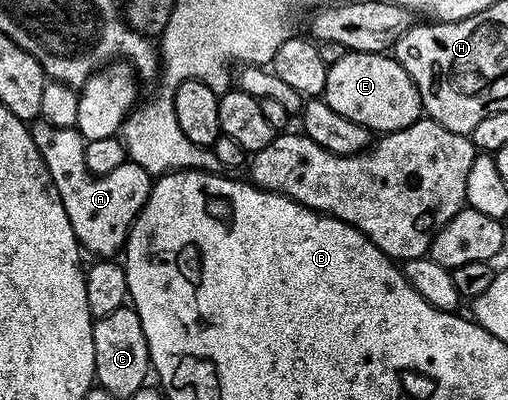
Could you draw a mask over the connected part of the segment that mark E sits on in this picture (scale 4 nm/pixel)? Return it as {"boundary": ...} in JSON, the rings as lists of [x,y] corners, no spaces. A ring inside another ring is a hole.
{"boundary":[[[348,51],[341,61],[328,66],[322,98],[333,113],[341,113],[341,117],[349,117],[373,133],[405,129],[419,120],[423,109],[409,73],[387,53]]]}

